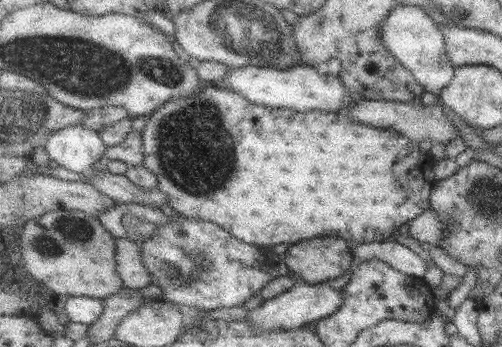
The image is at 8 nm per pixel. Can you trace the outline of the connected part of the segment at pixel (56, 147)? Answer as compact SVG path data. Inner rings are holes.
M77 124L53 132L45 150L52 164L84 176L93 171L94 163L105 157L108 146L99 129Z

